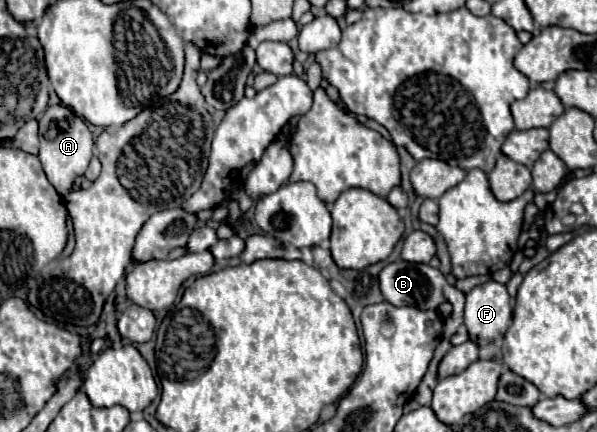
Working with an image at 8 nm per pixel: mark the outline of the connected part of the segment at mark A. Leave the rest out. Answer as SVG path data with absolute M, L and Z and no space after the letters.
M56 105L56 107L48 107L40 115L40 161L48 175L48 181L54 185L54 189L60 195L66 195L72 189L74 179L84 175L92 159L92 149L94 149L92 133L88 131L86 123L70 109Z

